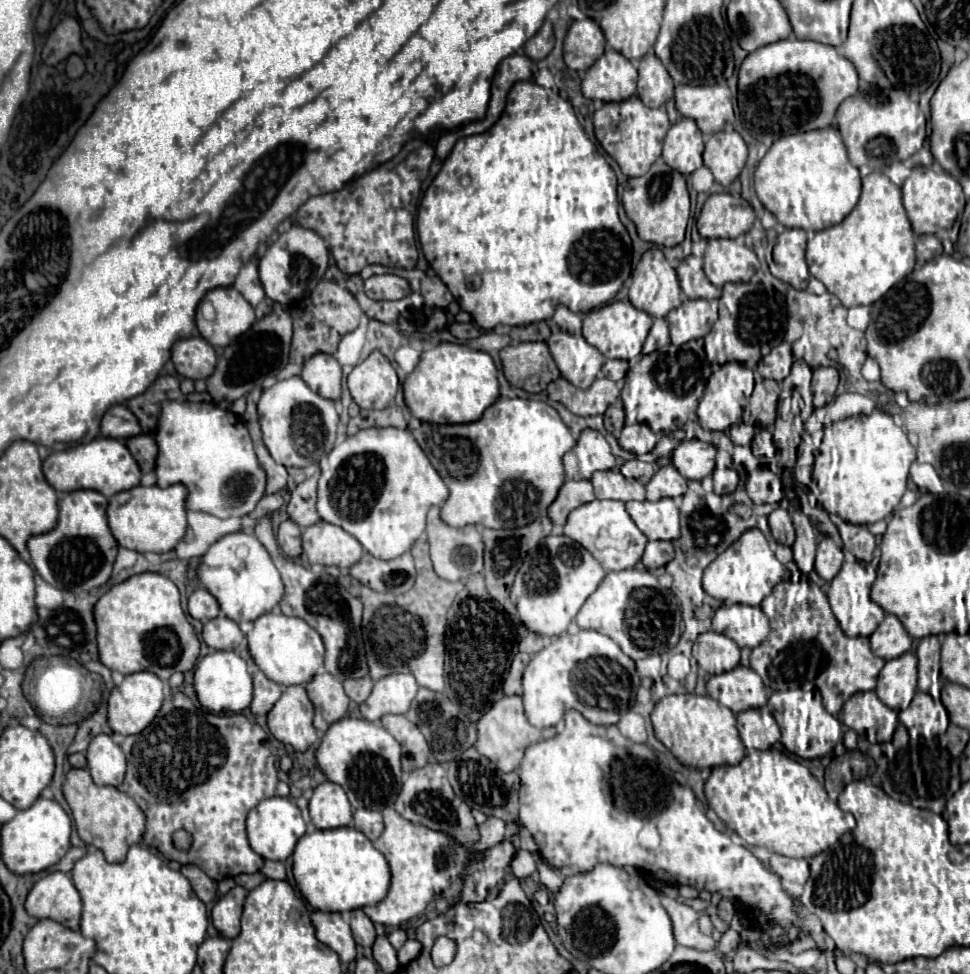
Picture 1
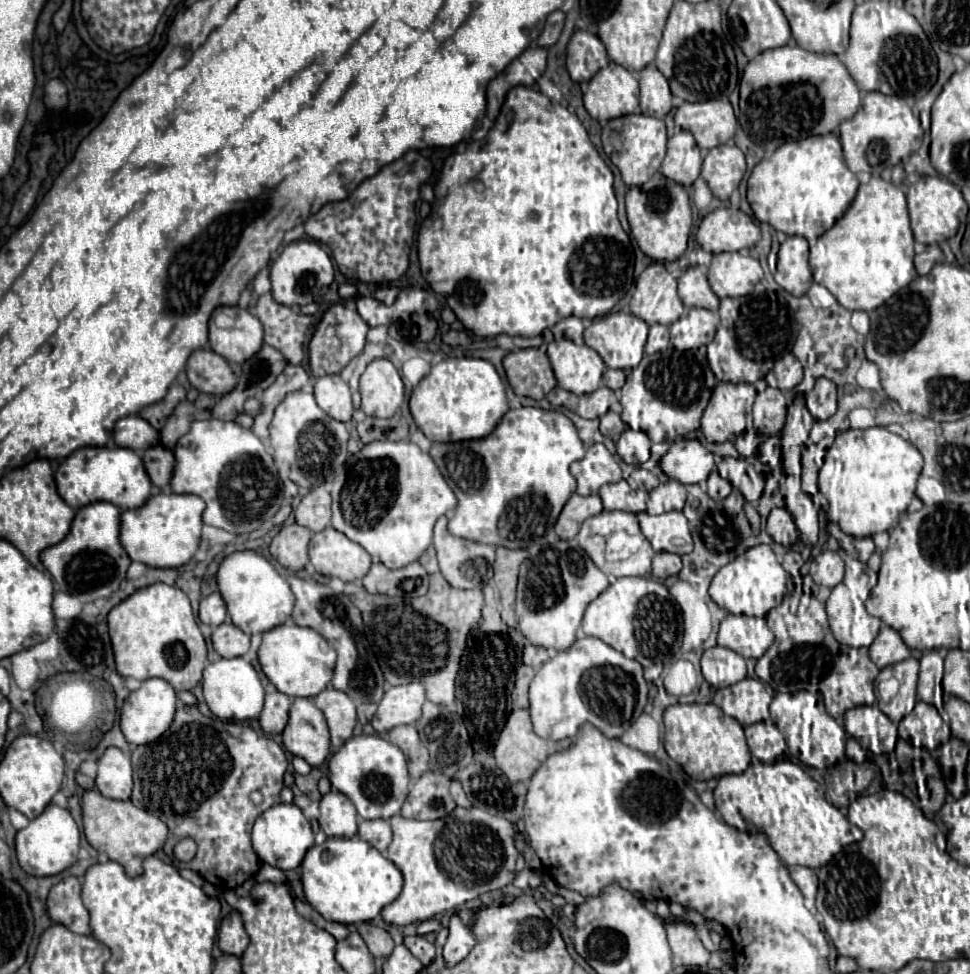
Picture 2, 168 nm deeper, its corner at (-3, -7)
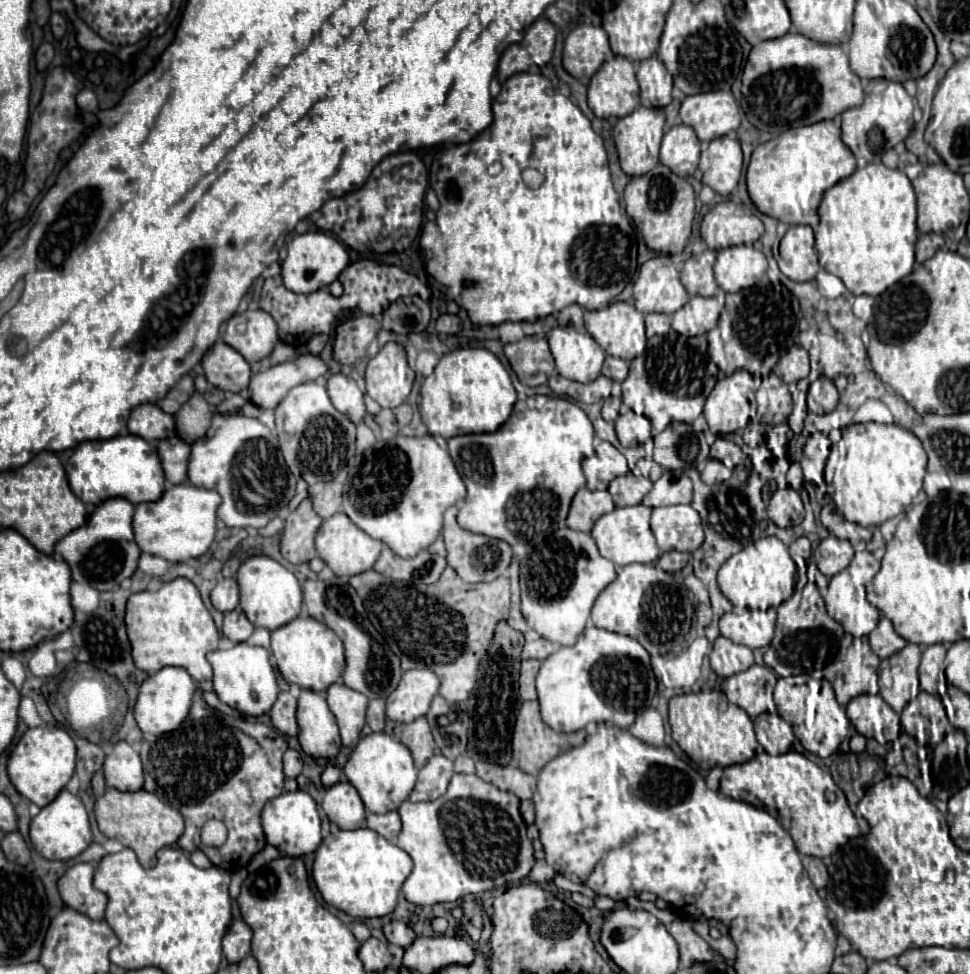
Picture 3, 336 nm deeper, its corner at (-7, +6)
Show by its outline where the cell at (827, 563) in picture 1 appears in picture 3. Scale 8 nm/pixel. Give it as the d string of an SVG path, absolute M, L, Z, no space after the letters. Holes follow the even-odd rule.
M833 534L823 538L813 552L813 560L825 576L833 576L845 570L851 558L853 558L853 546L847 540L841 540Z

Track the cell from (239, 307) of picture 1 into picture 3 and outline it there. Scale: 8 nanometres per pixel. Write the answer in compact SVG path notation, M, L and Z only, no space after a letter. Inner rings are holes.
M245 310L243 314L235 314L225 324L223 342L243 354L247 362L263 360L279 342L275 320L263 310ZM239 322L243 322L243 332L239 332Z

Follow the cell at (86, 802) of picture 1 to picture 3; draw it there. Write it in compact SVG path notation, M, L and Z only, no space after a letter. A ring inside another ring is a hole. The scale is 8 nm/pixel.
M107 788L105 794L95 802L95 820L99 830L107 838L115 838L123 846L131 848L143 868L155 866L157 850L175 844L177 838L183 834L183 816L179 814L179 810L171 808L155 794L145 790L119 792L115 788Z

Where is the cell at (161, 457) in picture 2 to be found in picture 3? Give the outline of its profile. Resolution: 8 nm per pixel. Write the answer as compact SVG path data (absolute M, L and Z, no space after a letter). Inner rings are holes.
M173 436L173 438L165 438L163 442L159 442L157 452L159 452L167 482L171 482L171 484L185 482L191 446L187 442L183 442L181 438Z

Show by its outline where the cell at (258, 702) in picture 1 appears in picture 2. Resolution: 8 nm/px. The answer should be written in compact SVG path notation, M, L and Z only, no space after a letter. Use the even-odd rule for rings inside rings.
M267 693L265 695L265 707L259 715L259 723L265 733L281 735L287 721L289 721L289 707L291 697L283 693Z

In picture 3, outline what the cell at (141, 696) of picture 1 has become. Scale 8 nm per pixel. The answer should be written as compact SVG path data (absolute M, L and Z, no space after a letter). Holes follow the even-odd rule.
M165 666L163 670L155 672L147 680L143 680L143 684L139 686L139 696L137 696L137 702L133 708L133 716L137 720L137 726L145 734L155 734L155 736L175 730L185 720L189 706L193 702L195 690L197 690L197 684L183 668Z

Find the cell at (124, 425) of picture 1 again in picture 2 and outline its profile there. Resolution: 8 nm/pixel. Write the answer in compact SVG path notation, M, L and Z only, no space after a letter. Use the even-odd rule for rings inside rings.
M139 415L119 419L119 423L115 423L113 437L119 447L127 447L133 451L145 451L147 447L159 445L159 431Z

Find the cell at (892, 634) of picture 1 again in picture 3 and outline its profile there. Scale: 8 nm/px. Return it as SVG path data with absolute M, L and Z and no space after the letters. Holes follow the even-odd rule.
M881 618L879 626L869 634L869 642L871 642L871 650L883 660L889 658L891 654L903 650L903 646L907 644L905 638L901 638L899 634L895 634L895 628L891 624L889 618Z

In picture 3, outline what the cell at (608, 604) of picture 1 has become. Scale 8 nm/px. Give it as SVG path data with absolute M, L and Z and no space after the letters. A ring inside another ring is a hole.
M627 564L627 566L619 568L617 578L599 594L599 598L595 600L595 606L591 610L591 620L597 628L625 634L625 636L639 640L639 644L651 656L667 654L667 652L673 652L677 648L683 648L685 636L689 634L689 628L691 628L693 610L695 610L695 606L689 598L689 590L685 592L683 586L675 580L675 576L671 572L655 570L655 568L659 568L659 566L655 566L655 564Z

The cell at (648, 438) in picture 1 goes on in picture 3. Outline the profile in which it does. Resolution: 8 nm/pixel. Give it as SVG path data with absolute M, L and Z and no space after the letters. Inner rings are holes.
M631 410L615 420L615 430L619 430L617 438L625 448L637 448L651 438L651 422Z

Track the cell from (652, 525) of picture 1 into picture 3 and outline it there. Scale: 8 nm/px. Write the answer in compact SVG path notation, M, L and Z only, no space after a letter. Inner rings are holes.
M689 504L653 508L651 530L663 552L667 550L693 552L703 542L699 512Z

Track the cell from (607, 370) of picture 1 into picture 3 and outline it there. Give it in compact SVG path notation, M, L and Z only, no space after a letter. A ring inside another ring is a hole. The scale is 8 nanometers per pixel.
M607 356L605 358L603 376L611 378L611 380L617 380L617 382L623 382L627 378L627 372L629 372L629 364L625 360L615 358L615 356Z

